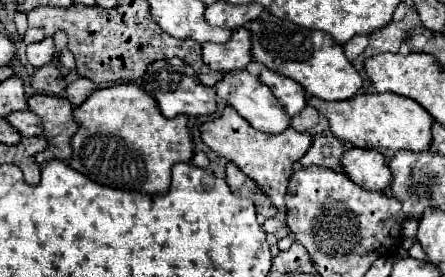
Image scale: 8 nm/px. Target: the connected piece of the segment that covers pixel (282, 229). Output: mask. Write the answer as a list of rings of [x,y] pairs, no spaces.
[[[266,218],[266,222],[262,224],[262,228],[264,228],[264,232],[274,234],[276,238],[284,238],[284,236],[288,236],[288,234],[290,234],[290,230],[288,230],[286,222],[284,222],[284,220],[280,220],[280,218]]]

